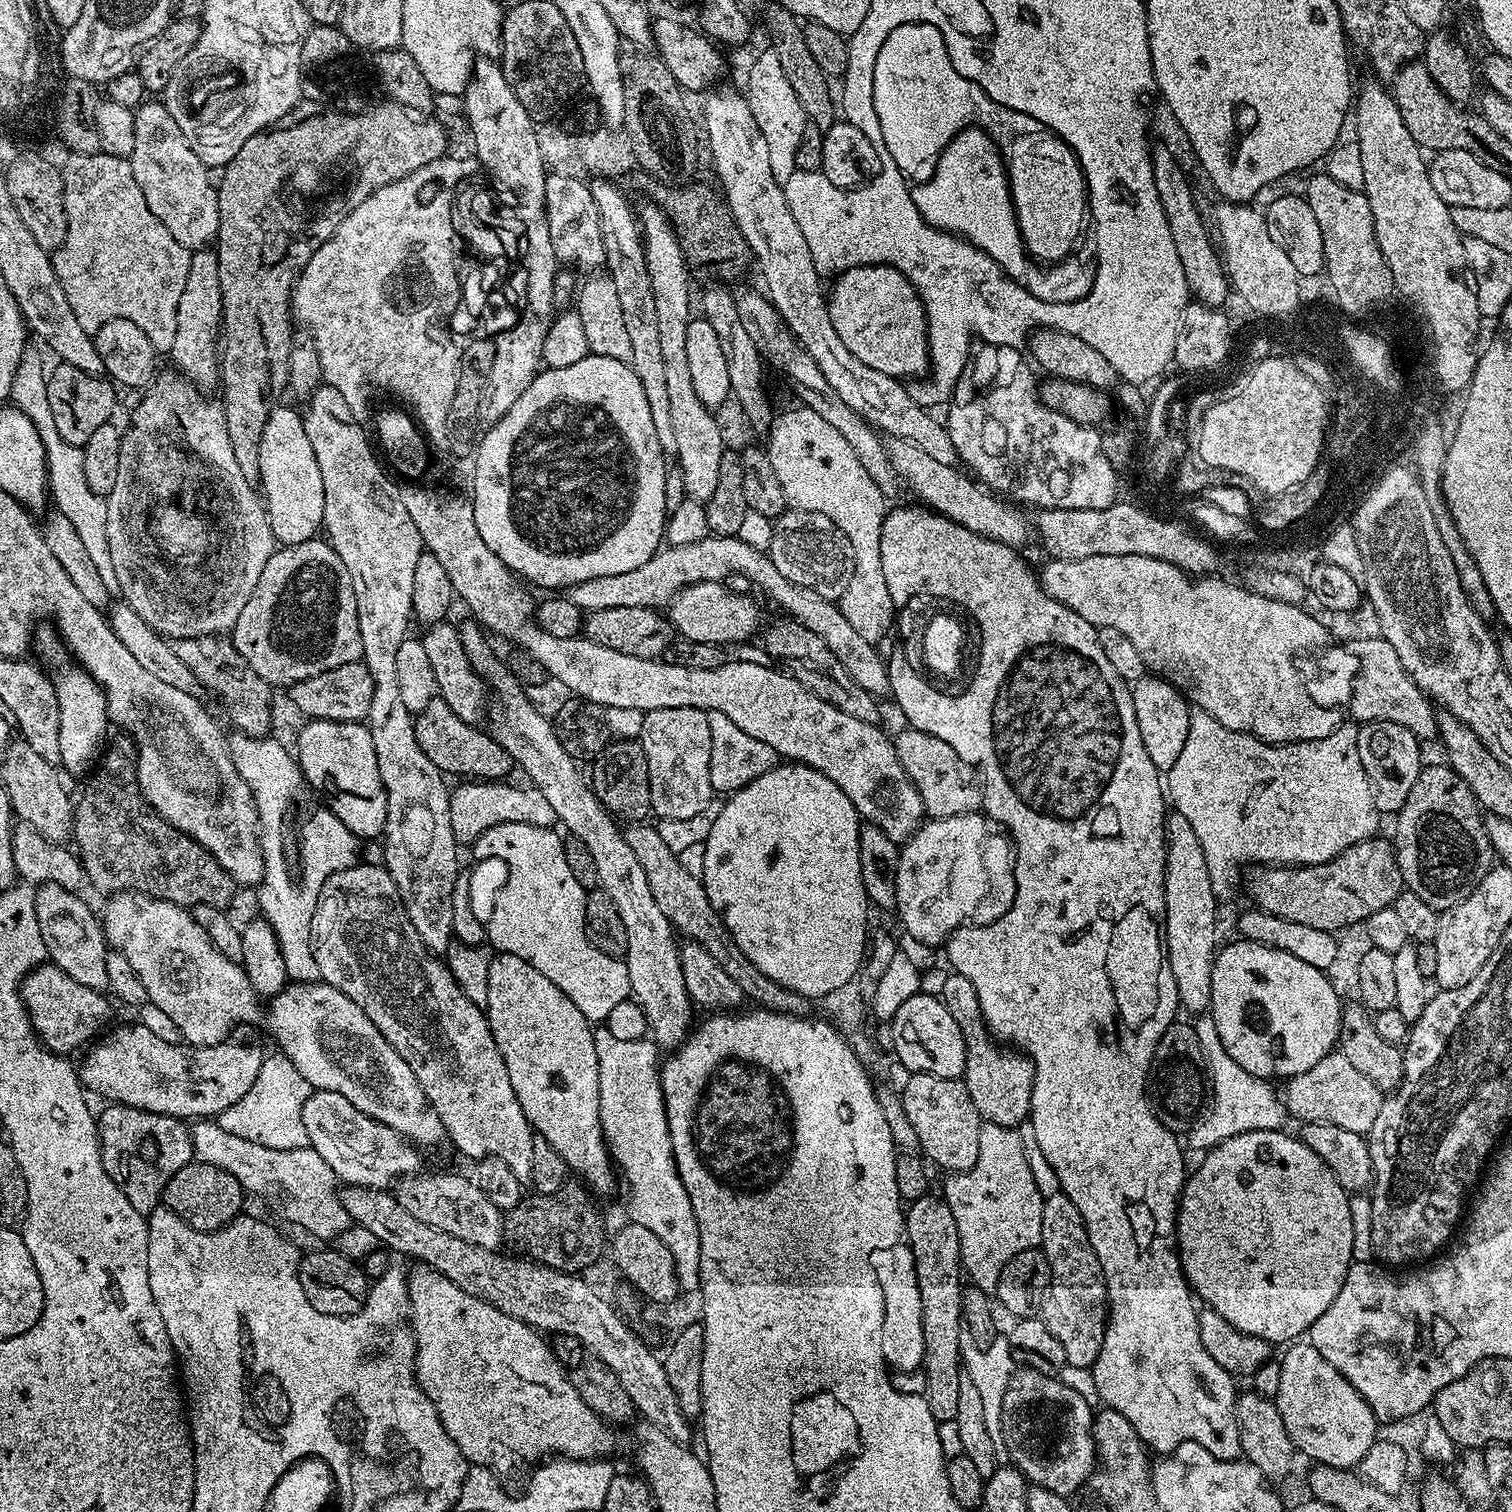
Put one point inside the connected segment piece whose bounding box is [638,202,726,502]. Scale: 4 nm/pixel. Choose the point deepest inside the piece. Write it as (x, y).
(700, 447)

